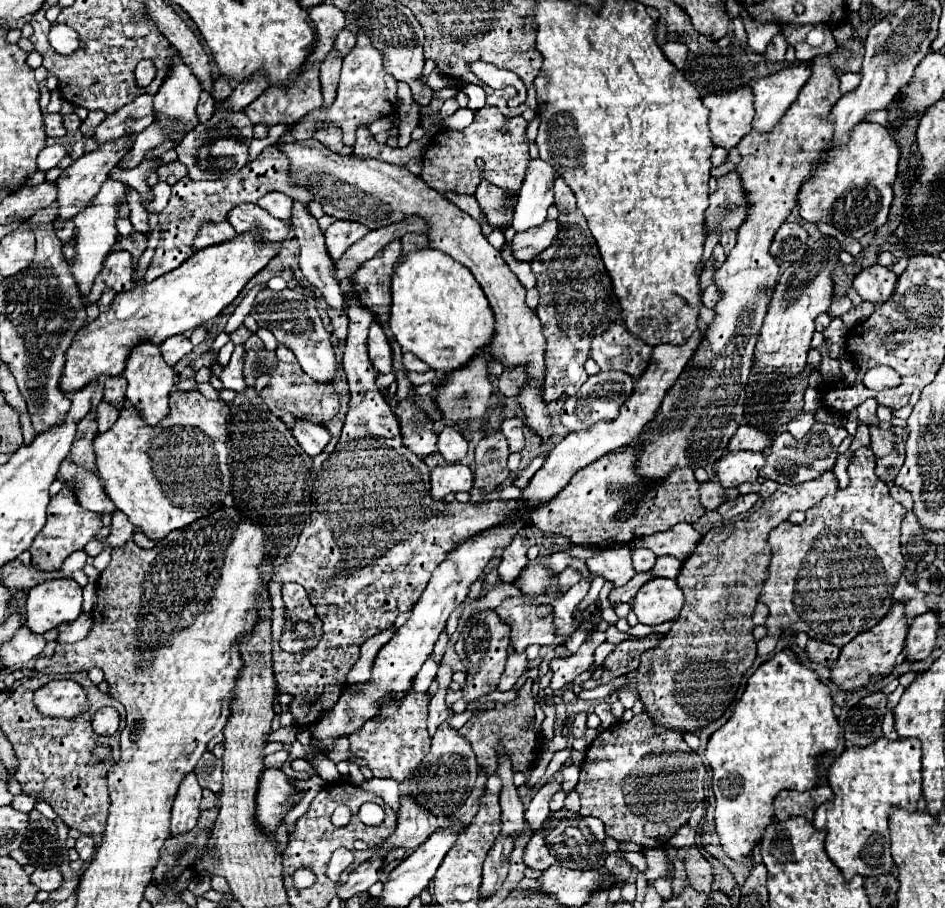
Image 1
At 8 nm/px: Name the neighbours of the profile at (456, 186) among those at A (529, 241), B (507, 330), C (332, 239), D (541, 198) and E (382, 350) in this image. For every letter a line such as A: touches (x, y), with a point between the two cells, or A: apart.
A: apart
B: touches (430, 187)
C: apart
D: touches (523, 177)
E: apart

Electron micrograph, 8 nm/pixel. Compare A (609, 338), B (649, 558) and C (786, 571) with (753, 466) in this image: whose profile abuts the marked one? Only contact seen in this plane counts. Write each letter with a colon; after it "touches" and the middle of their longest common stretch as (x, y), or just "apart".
A: apart
B: apart
C: apart

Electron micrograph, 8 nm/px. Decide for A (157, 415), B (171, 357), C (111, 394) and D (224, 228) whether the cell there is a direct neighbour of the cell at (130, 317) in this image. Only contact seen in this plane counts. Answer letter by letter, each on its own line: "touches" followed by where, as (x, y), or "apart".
A: touches (133, 347)
B: touches (170, 336)
C: touches (110, 376)
D: touches (216, 243)

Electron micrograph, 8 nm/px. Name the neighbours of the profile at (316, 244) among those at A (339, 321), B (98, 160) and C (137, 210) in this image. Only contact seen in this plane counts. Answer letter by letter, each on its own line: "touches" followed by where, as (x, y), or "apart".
A: touches (337, 309)
B: apart
C: apart

